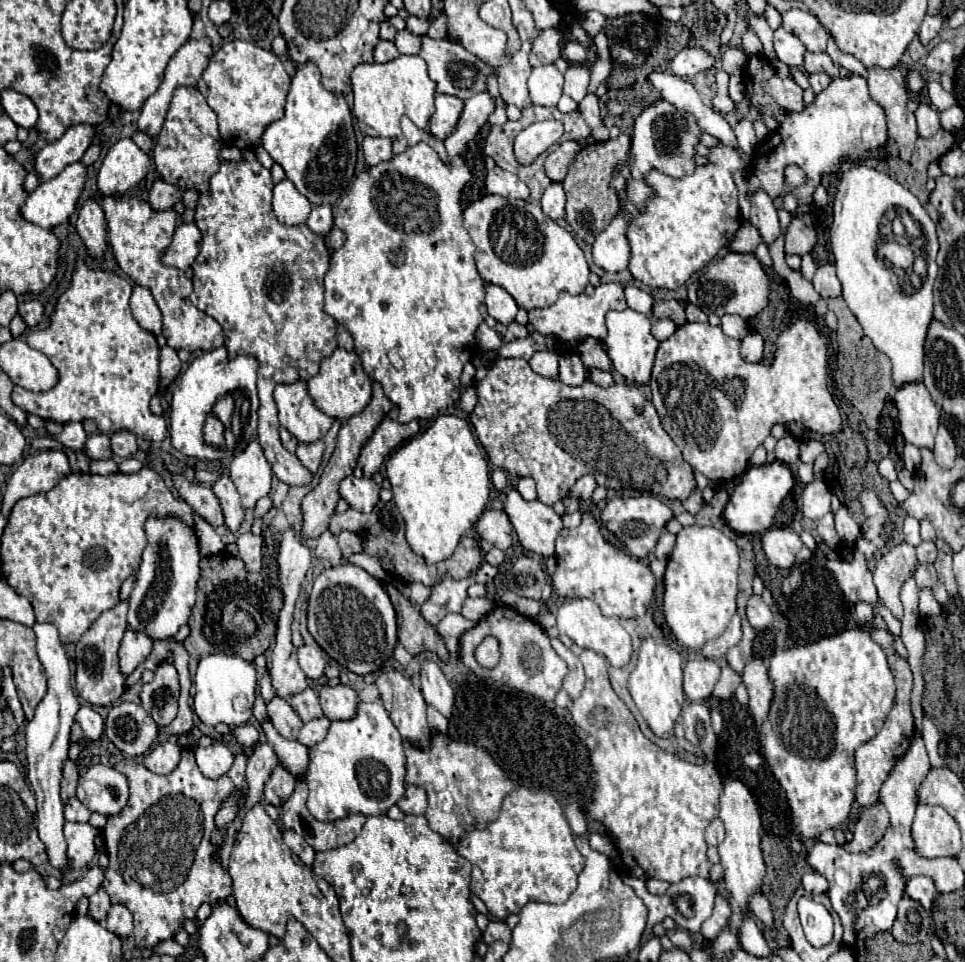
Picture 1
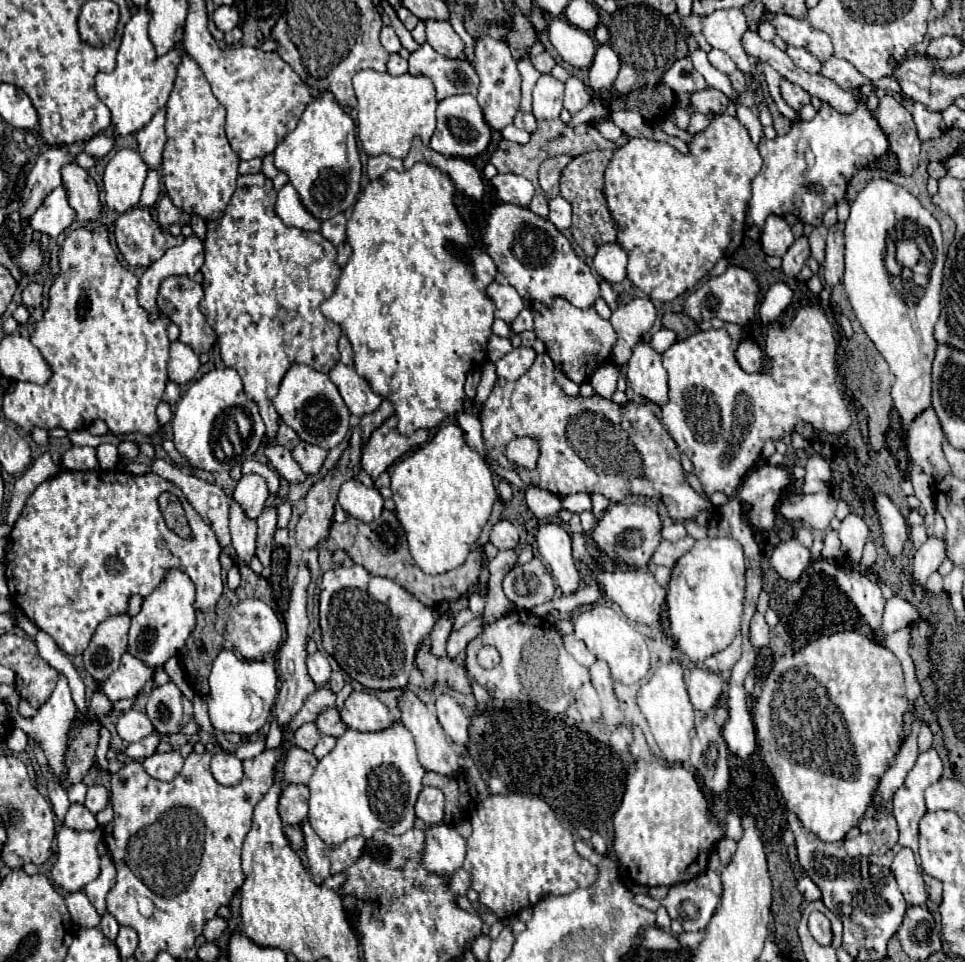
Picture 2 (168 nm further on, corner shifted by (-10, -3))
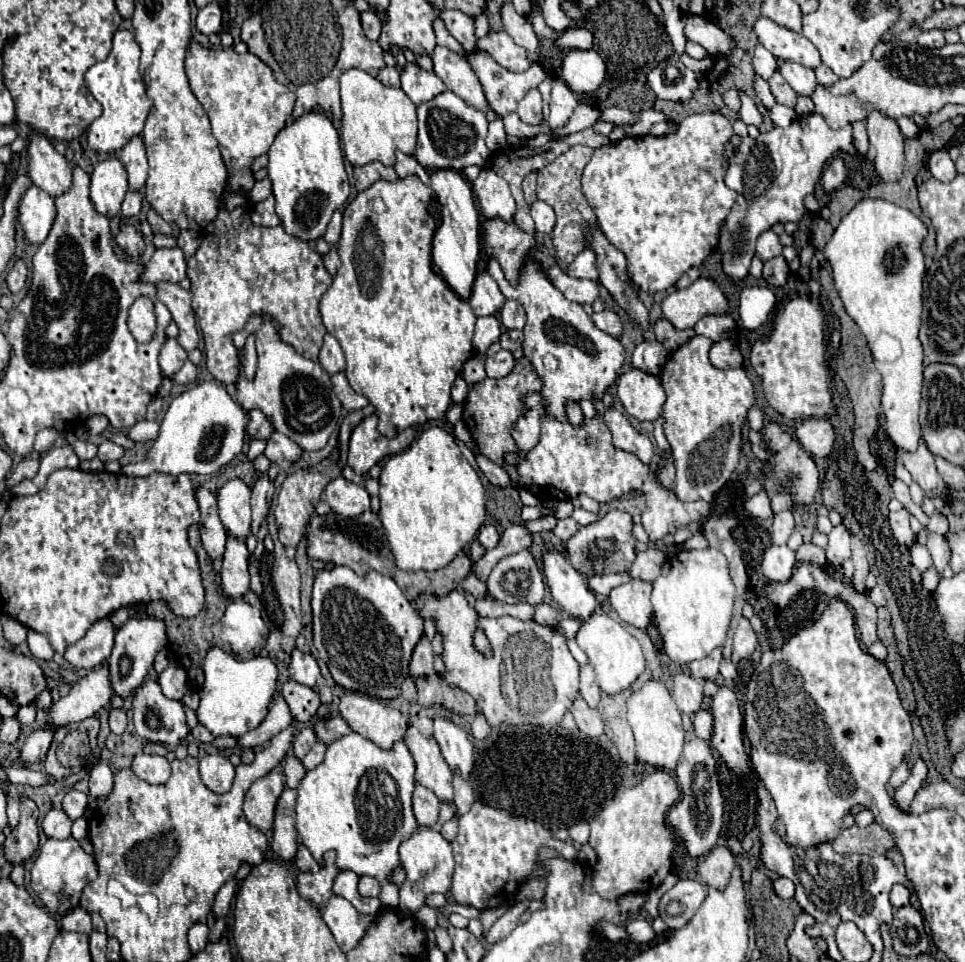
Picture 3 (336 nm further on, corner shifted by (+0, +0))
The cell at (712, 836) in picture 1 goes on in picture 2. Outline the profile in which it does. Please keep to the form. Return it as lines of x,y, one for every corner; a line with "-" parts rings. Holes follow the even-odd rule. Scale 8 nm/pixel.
722,838
720,844
718,844
718,858
720,858
720,864
722,866
728,866
728,862
732,860
736,852
736,842
732,842
730,838

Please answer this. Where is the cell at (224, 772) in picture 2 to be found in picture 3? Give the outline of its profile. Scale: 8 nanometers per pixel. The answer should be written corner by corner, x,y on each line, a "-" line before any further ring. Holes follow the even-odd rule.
206,755
200,759
200,777
214,793
226,793
234,781
234,765
222,755

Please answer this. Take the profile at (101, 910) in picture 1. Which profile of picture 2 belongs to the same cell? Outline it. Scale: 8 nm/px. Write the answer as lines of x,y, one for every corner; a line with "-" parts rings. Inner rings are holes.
104,914
102,916
102,922
100,922
100,930
102,930
102,934
108,938
108,940
116,940
116,936
118,936
118,922
116,922
116,918
112,918
112,914

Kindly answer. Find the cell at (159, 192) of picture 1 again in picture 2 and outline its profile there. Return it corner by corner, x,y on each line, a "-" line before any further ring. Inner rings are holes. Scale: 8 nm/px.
168,196
160,198
160,202
158,202
158,224
162,228
168,228
168,226
180,224
180,222
182,222
182,210
176,208

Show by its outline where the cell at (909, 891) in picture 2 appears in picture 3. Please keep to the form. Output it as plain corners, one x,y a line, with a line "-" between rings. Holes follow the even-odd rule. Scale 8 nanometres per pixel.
896,883
896,885
892,887
892,891
890,891
890,903
898,909
898,907
908,905
908,901
910,901
910,891
908,891
904,885

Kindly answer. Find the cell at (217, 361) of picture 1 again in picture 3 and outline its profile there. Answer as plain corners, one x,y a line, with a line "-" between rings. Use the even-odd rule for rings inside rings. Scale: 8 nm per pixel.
216,381
198,383
172,399
168,411
164,413
160,435
154,441
154,447
150,449
144,463
124,465
122,473
136,477
146,477
150,473
216,473
242,451
248,421
248,409
234,401
222,385

